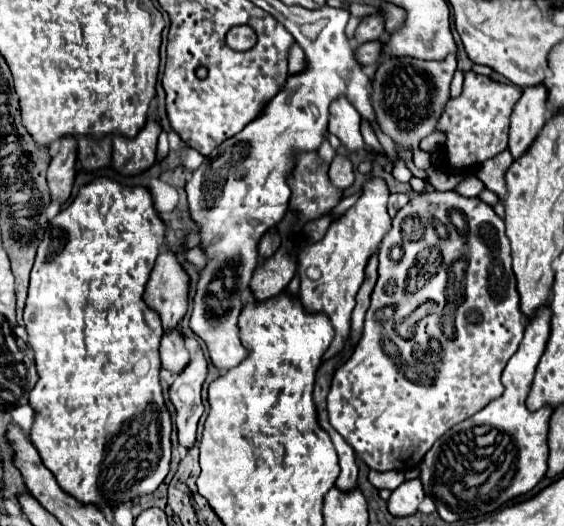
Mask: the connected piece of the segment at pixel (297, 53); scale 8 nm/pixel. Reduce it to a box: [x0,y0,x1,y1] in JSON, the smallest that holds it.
[289,42,305,74]

